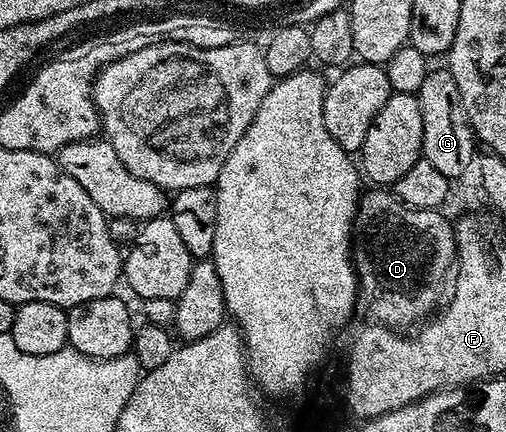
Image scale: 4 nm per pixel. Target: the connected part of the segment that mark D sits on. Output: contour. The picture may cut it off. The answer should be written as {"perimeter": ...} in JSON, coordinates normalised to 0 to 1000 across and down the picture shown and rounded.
{"perimeter":[[[771,440],[731,442],[739,444],[713,447],[696,530],[696,600],[711,685],[719,704],[723,694],[723,713],[745,748],[781,764],[810,764],[860,729],[875,701],[874,674],[879,667],[883,674],[893,623],[905,600],[901,528],[872,500],[872,488],[810,481],[789,468]]]}

